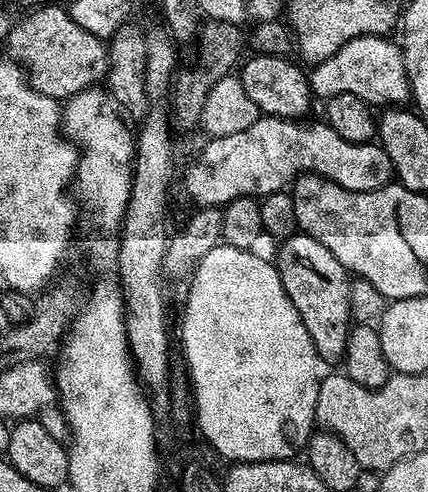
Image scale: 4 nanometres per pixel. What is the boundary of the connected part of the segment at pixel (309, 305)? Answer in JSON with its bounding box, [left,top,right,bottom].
[275,232,351,363]

